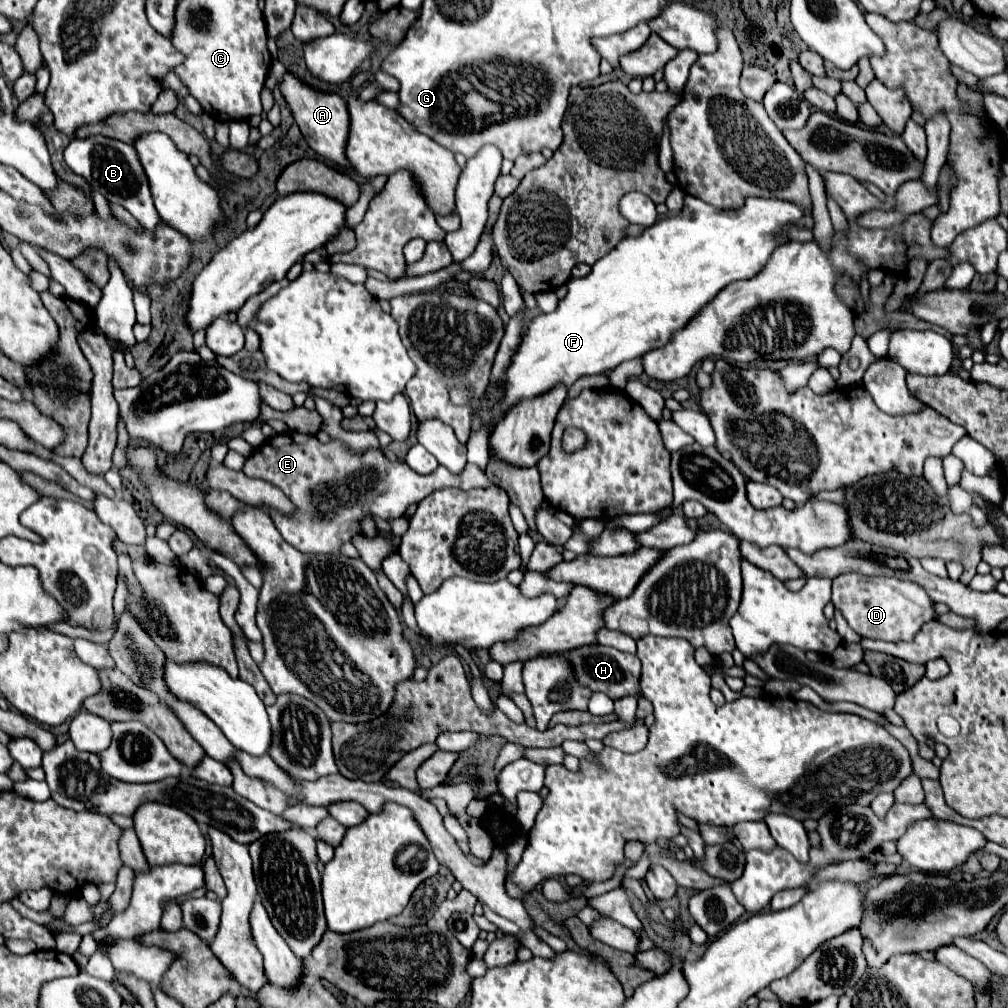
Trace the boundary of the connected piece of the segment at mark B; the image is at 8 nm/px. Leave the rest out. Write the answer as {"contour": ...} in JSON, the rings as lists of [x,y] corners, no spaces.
{"contour":[[[89,136],[85,140],[71,140],[71,144],[65,148],[65,162],[75,174],[85,176],[91,182],[91,186],[97,192],[101,192],[109,202],[121,204],[125,210],[129,210],[145,230],[153,232],[157,228],[159,216],[153,206],[149,182],[141,168],[137,152],[131,144],[107,136]]]}

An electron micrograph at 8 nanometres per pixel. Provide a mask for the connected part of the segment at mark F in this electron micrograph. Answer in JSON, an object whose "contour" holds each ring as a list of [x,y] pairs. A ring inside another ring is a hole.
{"contour":[[[687,194],[679,214],[665,216],[651,228],[645,228],[637,238],[623,238],[609,254],[593,264],[589,276],[569,280],[569,294],[559,302],[555,312],[541,314],[529,324],[529,330],[507,368],[507,394],[491,410],[493,420],[498,423],[503,412],[519,398],[539,396],[555,384],[571,386],[581,376],[609,372],[625,360],[639,358],[653,348],[665,346],[673,332],[685,328],[685,324],[689,324],[689,320],[695,318],[727,284],[757,276],[779,246],[777,238],[783,230],[787,230],[787,242],[809,242],[811,230],[795,226],[795,220],[803,216],[805,210],[789,200],[745,198],[745,204],[739,210],[717,210]]]}

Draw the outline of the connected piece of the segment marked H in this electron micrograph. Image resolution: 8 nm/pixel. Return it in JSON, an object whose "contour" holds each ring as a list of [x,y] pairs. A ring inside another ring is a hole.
{"contour":[[[601,644],[581,646],[575,650],[569,650],[563,654],[573,664],[573,676],[577,676],[577,682],[585,688],[591,688],[593,692],[603,692],[611,700],[623,698],[625,694],[637,694],[639,688],[639,676],[641,676],[641,662],[635,654],[627,654],[615,648],[607,648]]]}

